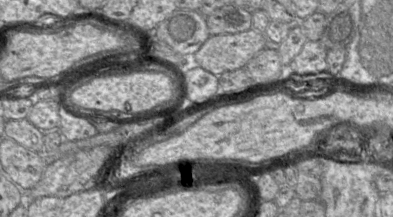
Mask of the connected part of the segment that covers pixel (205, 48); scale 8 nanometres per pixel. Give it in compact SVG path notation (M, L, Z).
M253 29L235 34L211 35L194 53L198 67L220 76L224 72L244 68L268 47L264 33Z

